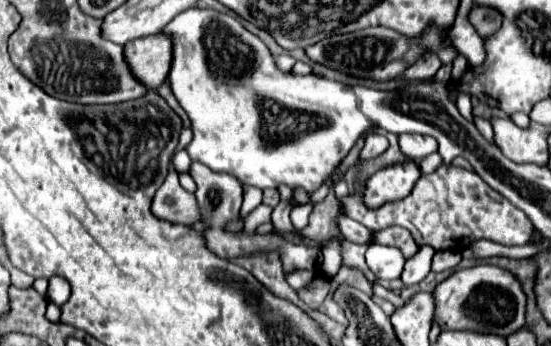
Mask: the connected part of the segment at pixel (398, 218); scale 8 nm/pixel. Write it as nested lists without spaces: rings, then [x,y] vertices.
[[[442,164],[432,174],[424,174],[410,196],[386,202],[380,208],[368,208],[364,202],[364,184],[354,182],[354,194],[340,198],[344,214],[358,220],[372,232],[386,226],[404,226],[410,230],[418,246],[432,246],[438,250],[464,250],[476,240],[492,240],[502,246],[526,246],[532,242],[534,226],[528,216],[510,204],[502,194],[486,188],[474,170],[464,170],[454,164]]]

